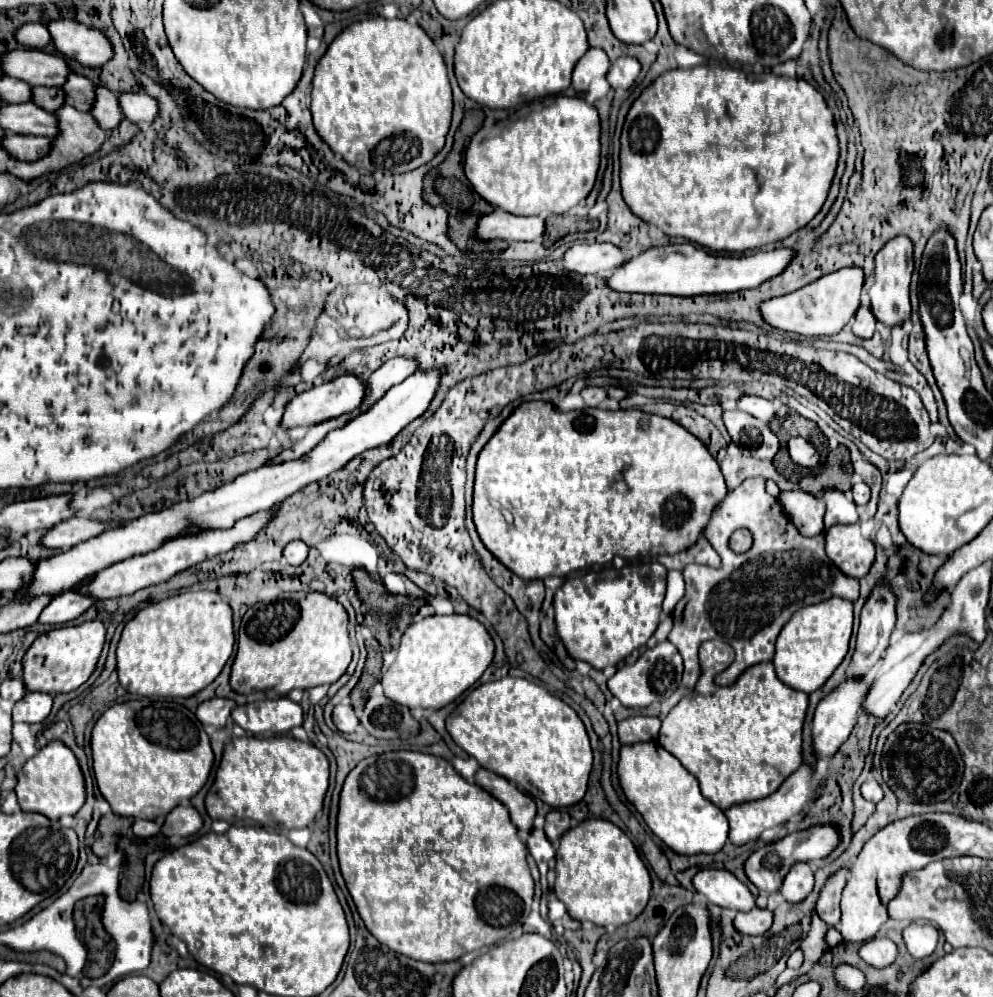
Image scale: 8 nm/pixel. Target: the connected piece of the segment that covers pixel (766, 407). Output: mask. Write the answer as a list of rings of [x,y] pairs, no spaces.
[[[742,396],[740,402],[738,402],[738,406],[740,406],[742,412],[748,412],[754,418],[764,420],[764,422],[770,422],[770,420],[776,418],[774,404],[768,402],[768,400],[764,400],[764,398],[758,398],[758,396]]]

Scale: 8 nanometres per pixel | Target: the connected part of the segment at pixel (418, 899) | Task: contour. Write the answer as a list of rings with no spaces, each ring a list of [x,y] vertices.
[[[398,750],[398,752],[384,752],[378,756],[370,756],[362,760],[346,778],[342,794],[340,794],[340,812],[338,812],[338,860],[340,870],[346,880],[348,892],[358,908],[360,918],[364,920],[370,934],[390,950],[404,954],[414,960],[422,962],[450,962],[462,958],[466,952],[480,950],[482,946],[494,944],[500,936],[508,936],[516,924],[524,924],[526,916],[530,914],[532,896],[534,896],[534,880],[530,876],[530,868],[526,862],[526,846],[518,836],[518,828],[512,824],[508,810],[500,800],[494,800],[492,794],[484,792],[478,784],[466,782],[454,766],[432,754],[422,754],[414,750]]]

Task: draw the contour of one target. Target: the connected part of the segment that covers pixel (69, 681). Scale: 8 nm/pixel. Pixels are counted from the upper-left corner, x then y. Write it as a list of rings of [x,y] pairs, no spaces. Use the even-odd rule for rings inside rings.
[[[92,620],[80,626],[56,628],[38,636],[22,660],[26,690],[56,696],[62,692],[72,692],[78,686],[82,686],[96,668],[96,662],[104,646],[104,634],[106,634],[104,624],[100,620]]]

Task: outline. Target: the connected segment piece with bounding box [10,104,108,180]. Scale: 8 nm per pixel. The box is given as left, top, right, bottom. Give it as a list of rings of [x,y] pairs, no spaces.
[[[64,104],[64,108],[60,108],[56,112],[56,116],[58,116],[58,122],[60,122],[60,136],[54,138],[54,146],[52,146],[50,154],[46,158],[38,160],[38,162],[20,162],[18,160],[10,170],[14,176],[18,176],[22,180],[34,180],[34,178],[40,178],[48,172],[58,172],[60,168],[66,168],[72,162],[80,162],[88,154],[96,154],[104,146],[104,142],[108,140],[108,130],[100,128],[96,124],[94,116],[90,116],[88,112],[78,112],[76,108]]]

